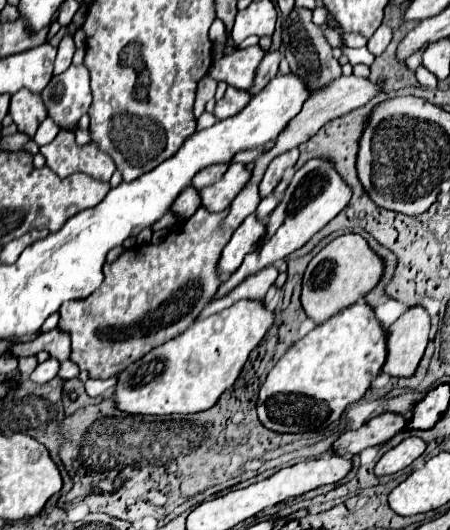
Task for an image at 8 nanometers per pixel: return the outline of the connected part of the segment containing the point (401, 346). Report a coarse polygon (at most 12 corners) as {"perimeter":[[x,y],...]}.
{"perimeter":[[407,309],[387,329],[383,373],[411,377],[423,357],[429,313]]}

